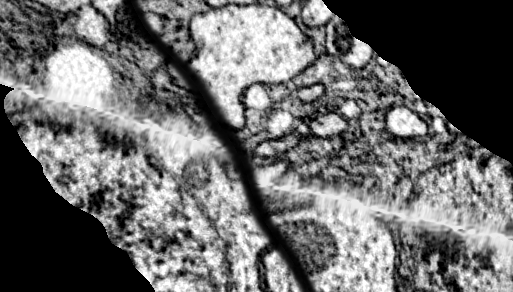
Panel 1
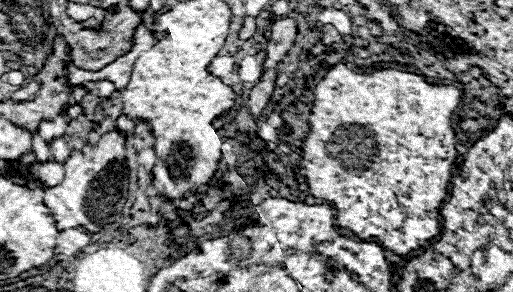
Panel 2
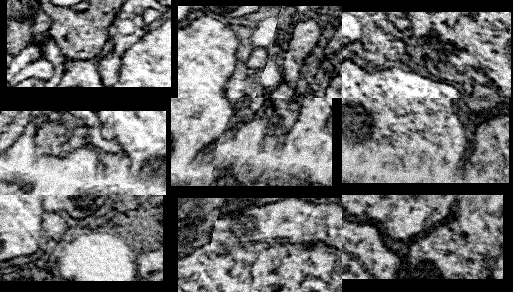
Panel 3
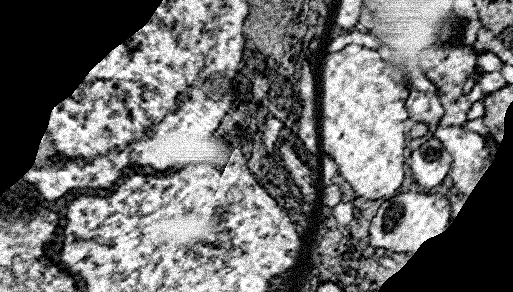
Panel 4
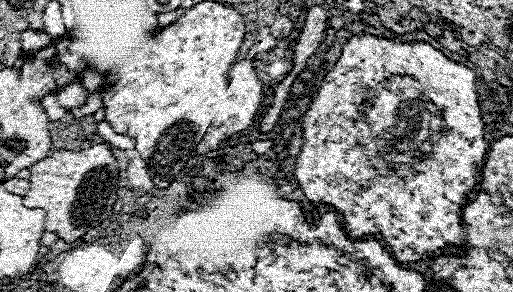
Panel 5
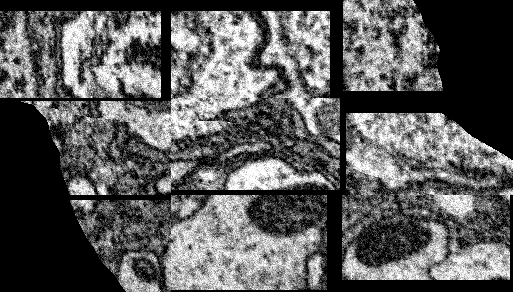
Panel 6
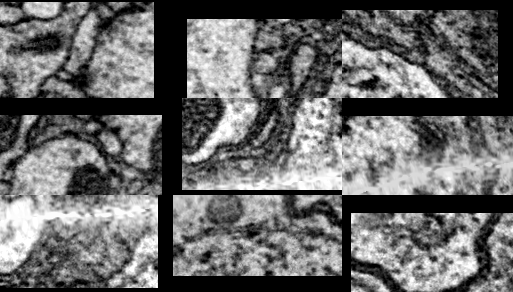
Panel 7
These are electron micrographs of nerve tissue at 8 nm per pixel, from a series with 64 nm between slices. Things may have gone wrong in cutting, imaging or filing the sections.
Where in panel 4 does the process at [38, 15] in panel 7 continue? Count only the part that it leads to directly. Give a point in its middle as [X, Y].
[491, 83]

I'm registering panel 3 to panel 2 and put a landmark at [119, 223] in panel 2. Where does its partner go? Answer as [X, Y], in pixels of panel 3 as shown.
[104, 208]

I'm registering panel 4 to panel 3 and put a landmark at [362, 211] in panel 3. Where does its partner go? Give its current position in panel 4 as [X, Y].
[124, 192]

